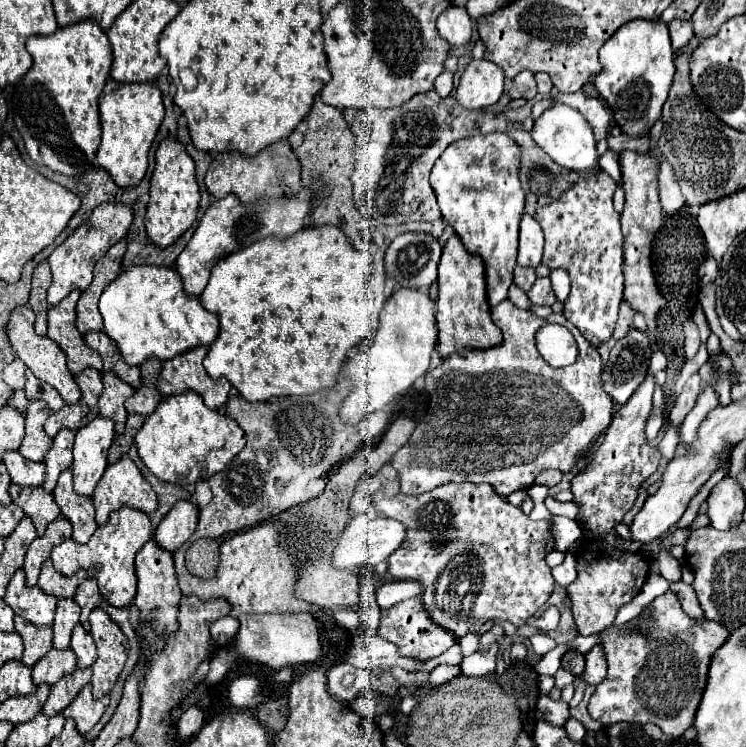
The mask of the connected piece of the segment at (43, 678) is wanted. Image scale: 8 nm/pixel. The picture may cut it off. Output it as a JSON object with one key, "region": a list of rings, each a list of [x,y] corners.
{"region":[[[51,649],[45,659],[41,659],[35,667],[33,667],[33,683],[47,683],[47,685],[55,685],[57,681],[61,681],[63,677],[71,675],[77,669],[75,663],[75,653],[71,649],[59,651],[59,649]]]}

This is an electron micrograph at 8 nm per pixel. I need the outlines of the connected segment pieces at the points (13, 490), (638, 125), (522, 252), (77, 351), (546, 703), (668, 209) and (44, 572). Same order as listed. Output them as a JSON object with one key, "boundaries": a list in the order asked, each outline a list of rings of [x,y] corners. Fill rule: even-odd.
{"boundaries":[[[[11,485],[9,487],[11,499],[15,505],[19,505],[29,519],[33,519],[37,535],[41,537],[47,529],[47,525],[59,517],[59,507],[43,487],[21,487],[21,485]]],[[[625,23],[625,27],[615,31],[615,35],[601,47],[599,59],[603,63],[603,71],[597,75],[593,85],[609,103],[617,127],[629,137],[647,135],[653,123],[661,117],[661,109],[675,73],[673,49],[665,23]]],[[[523,215],[517,261],[521,267],[537,267],[541,263],[541,253],[543,253],[543,231],[533,217]]],[[[73,291],[59,305],[49,309],[47,331],[47,337],[55,341],[67,355],[67,367],[73,375],[79,375],[87,367],[93,367],[97,371],[101,371],[103,367],[101,357],[95,351],[89,351],[89,347],[85,347],[85,341],[75,327],[75,305],[79,295],[79,291]]],[[[539,695],[535,709],[543,713],[545,721],[549,721],[553,725],[559,725],[559,727],[563,727],[565,721],[569,719],[569,707],[567,707],[567,703],[565,701],[553,701],[547,695]]],[[[665,161],[659,171],[659,197],[661,197],[661,207],[663,207],[665,215],[673,215],[685,205],[685,197],[681,195],[673,169]]],[[[47,559],[43,563],[43,569],[41,569],[41,577],[39,577],[39,589],[45,591],[47,595],[53,595],[57,599],[69,599],[69,597],[75,597],[75,591],[77,587],[81,585],[81,581],[87,579],[85,571],[79,571],[77,575],[73,577],[65,577],[61,573],[55,571],[51,559]]]]}

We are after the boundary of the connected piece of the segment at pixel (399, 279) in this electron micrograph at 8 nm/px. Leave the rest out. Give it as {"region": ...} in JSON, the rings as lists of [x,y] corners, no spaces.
{"region":[[[411,231],[395,237],[395,241],[389,245],[385,253],[385,269],[395,277],[395,283],[399,287],[417,287],[417,289],[429,289],[433,281],[437,281],[437,263],[441,257],[443,245],[437,237],[425,231]]]}

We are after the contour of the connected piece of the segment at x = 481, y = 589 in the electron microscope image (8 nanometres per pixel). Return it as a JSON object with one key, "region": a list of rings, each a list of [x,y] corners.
{"region":[[[445,483],[445,485],[439,485],[435,487],[433,491],[429,493],[423,493],[423,495],[401,495],[397,493],[395,497],[385,497],[383,491],[379,491],[375,495],[377,499],[377,509],[385,515],[385,517],[391,517],[391,519],[397,519],[401,523],[405,523],[407,527],[407,537],[403,541],[403,545],[389,557],[389,573],[393,579],[415,579],[423,585],[423,593],[421,593],[421,599],[425,603],[425,609],[429,611],[431,619],[435,623],[439,623],[443,629],[451,631],[455,637],[463,637],[467,633],[479,633],[481,625],[485,621],[493,621],[493,619],[507,619],[511,621],[515,627],[521,627],[527,623],[529,617],[533,617],[543,605],[545,601],[549,599],[553,587],[555,587],[555,581],[551,577],[551,567],[545,563],[545,555],[553,549],[553,541],[551,541],[551,533],[549,533],[549,523],[547,521],[533,521],[529,519],[529,515],[525,515],[519,507],[511,505],[509,501],[501,499],[495,495],[493,487],[489,487],[489,483]]]}

